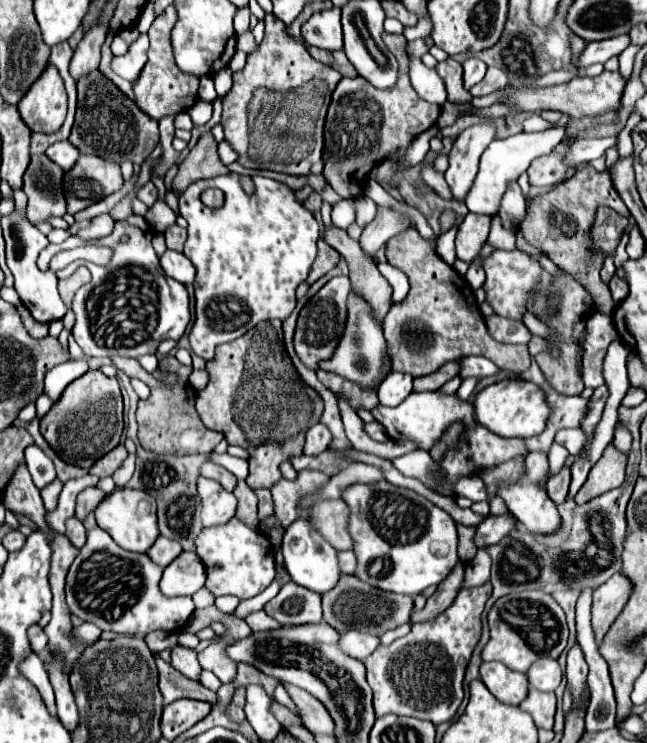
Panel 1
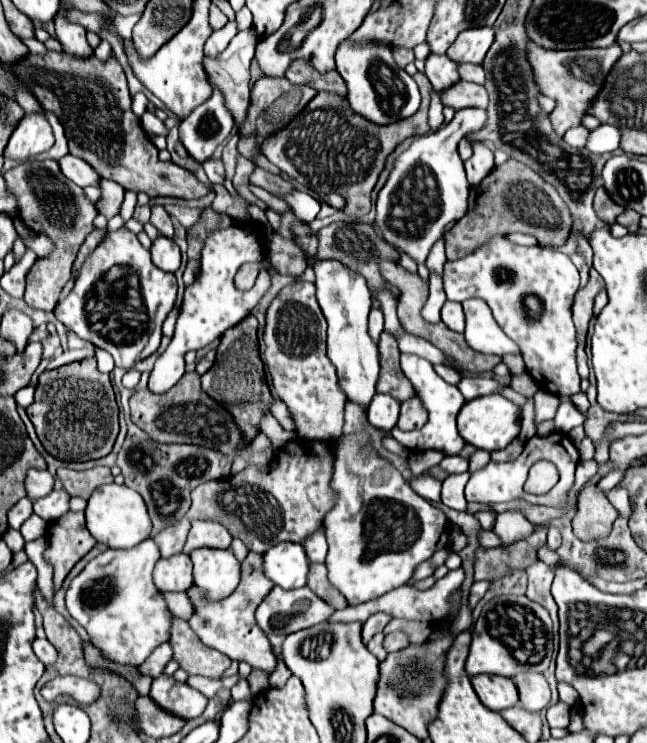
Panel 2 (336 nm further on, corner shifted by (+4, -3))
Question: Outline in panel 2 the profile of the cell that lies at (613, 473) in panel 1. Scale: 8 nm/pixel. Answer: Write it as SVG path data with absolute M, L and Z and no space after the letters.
M588 485L578 495L578 511L572 527L580 539L598 539L600 535L608 535L616 517L618 511L608 503L598 485Z

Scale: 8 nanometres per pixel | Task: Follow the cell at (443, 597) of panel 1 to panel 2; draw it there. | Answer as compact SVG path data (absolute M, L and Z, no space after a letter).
M394 631L394 633L386 635L386 639L384 639L386 651L400 651L400 649L404 649L404 647L408 647L408 645L410 645L408 635L402 633L402 631Z

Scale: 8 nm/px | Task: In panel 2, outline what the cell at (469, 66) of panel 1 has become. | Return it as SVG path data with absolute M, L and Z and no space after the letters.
M478 27L462 31L448 47L446 55L456 63L482 63L488 47L492 45L492 27Z

